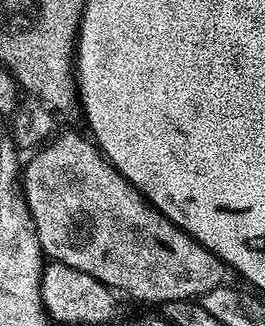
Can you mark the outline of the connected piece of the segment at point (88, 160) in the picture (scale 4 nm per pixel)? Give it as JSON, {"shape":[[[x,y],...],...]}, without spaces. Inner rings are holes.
{"shape":[[[62,132],[55,140],[50,140],[30,161],[25,161],[24,171],[21,173],[22,191],[26,194],[28,202],[28,210],[32,214],[32,222],[36,226],[36,238],[42,247],[43,257],[49,258],[51,261],[67,264],[72,266],[72,270],[80,270],[84,274],[88,274],[92,278],[96,278],[96,282],[100,282],[104,286],[108,286],[115,293],[123,292],[126,296],[131,296],[134,300],[139,300],[142,304],[155,304],[161,306],[172,302],[173,300],[193,300],[201,298],[206,292],[214,290],[227,283],[228,269],[222,263],[222,259],[216,254],[212,254],[203,244],[196,242],[184,230],[177,228],[168,218],[164,218],[164,214],[160,214],[152,205],[147,202],[146,197],[138,192],[129,182],[128,178],[124,178],[110,165],[110,161],[102,155],[98,145],[93,139],[81,136],[78,132]]]}

